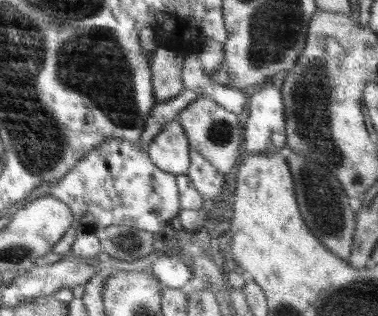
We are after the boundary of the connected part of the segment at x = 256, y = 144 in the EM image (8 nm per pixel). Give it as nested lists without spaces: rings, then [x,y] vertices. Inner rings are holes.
[[[265,84],[260,92],[248,96],[244,114],[247,154],[280,151],[287,145],[281,90]]]

